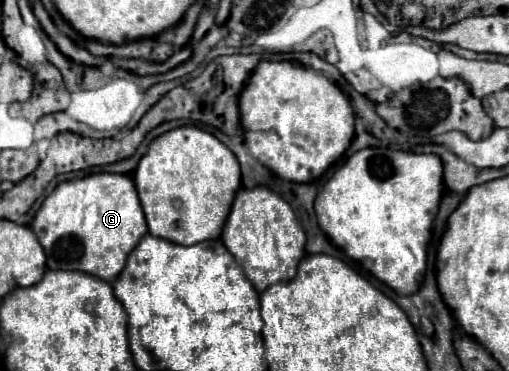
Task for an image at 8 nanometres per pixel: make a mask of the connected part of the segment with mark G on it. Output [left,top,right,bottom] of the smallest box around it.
[32,172,148,282]

